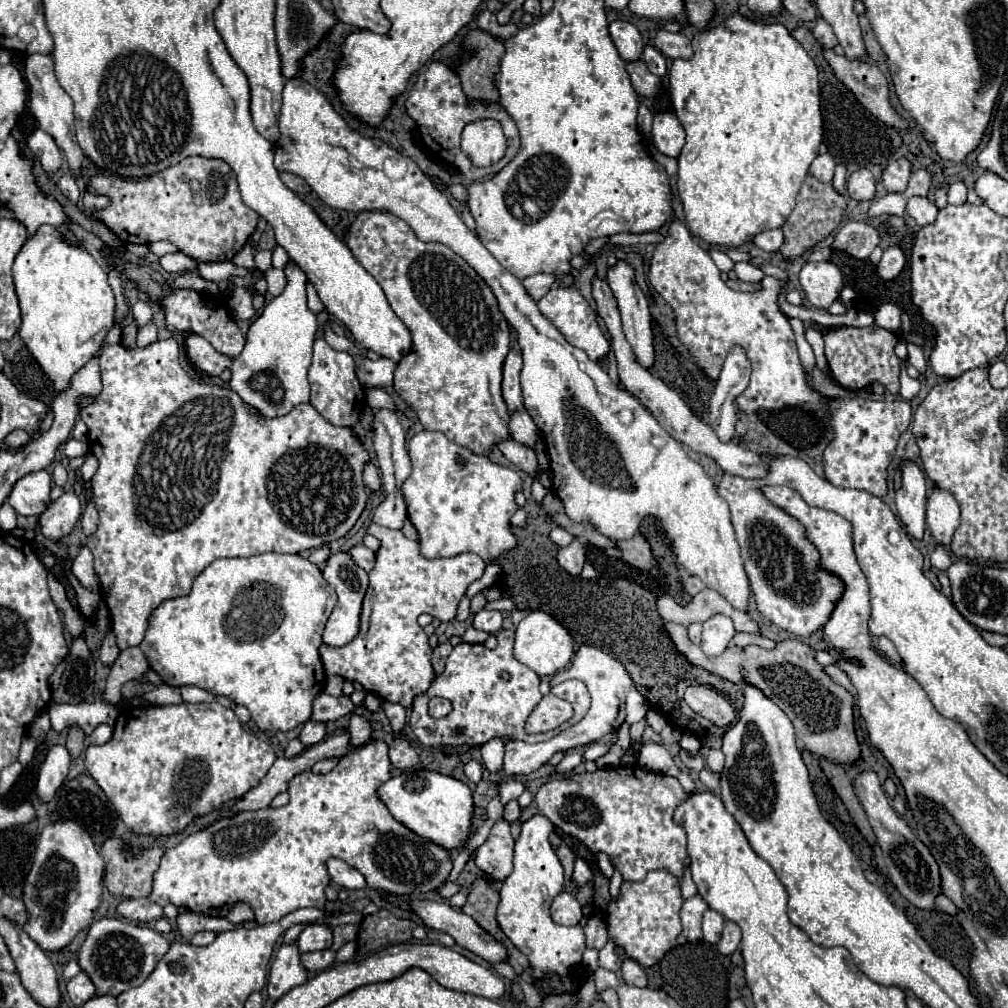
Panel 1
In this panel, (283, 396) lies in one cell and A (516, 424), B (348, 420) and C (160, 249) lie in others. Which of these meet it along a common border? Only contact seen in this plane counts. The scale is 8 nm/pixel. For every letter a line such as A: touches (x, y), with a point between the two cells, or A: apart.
A: apart
B: touches (309, 368)
C: apart

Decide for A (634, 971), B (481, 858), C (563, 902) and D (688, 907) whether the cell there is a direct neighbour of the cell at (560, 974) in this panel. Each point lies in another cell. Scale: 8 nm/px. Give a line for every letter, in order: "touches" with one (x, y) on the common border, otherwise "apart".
A: apart
B: touches (512, 862)
C: touches (558, 923)
D: apart

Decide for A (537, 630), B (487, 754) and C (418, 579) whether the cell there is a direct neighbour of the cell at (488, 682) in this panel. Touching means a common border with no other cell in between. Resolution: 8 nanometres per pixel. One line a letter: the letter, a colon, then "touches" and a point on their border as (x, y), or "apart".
A: touches (522, 662)
B: touches (493, 739)
C: touches (424, 693)

